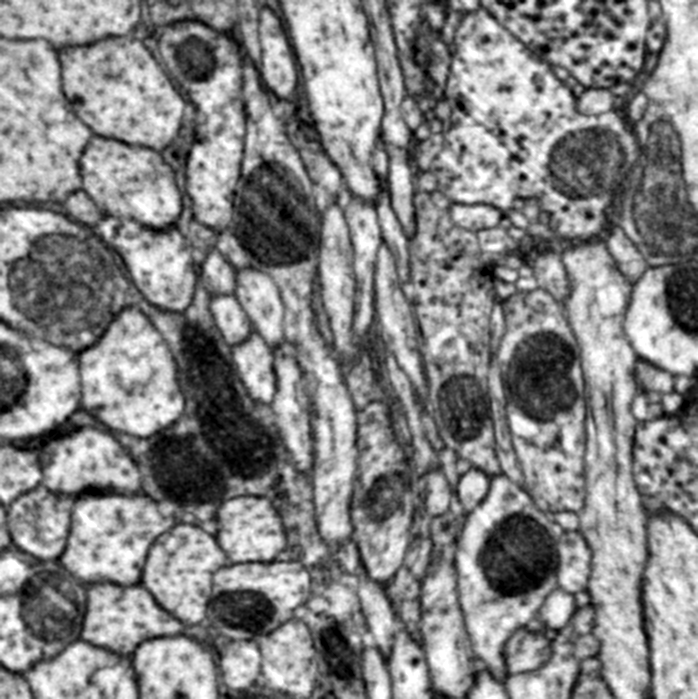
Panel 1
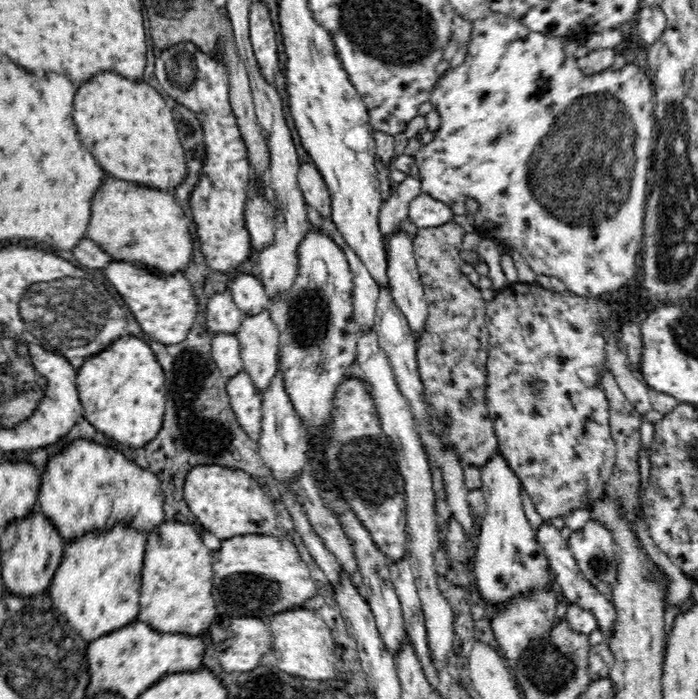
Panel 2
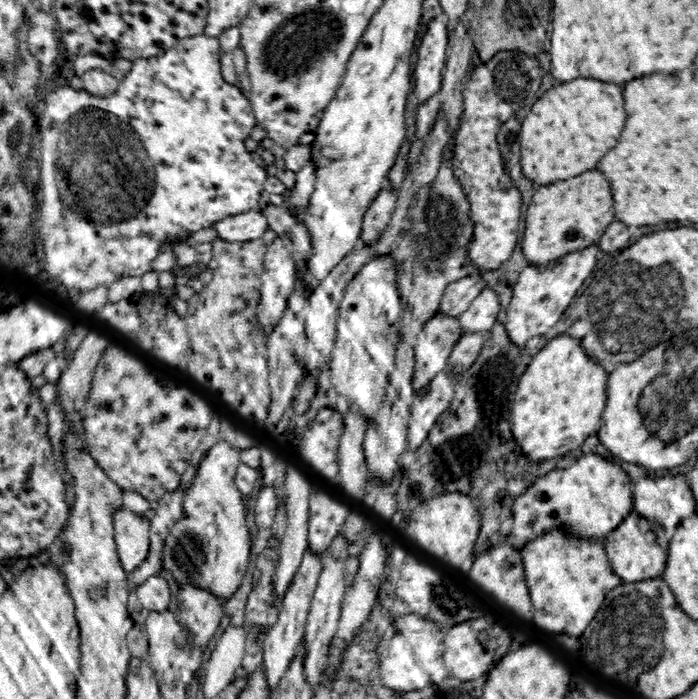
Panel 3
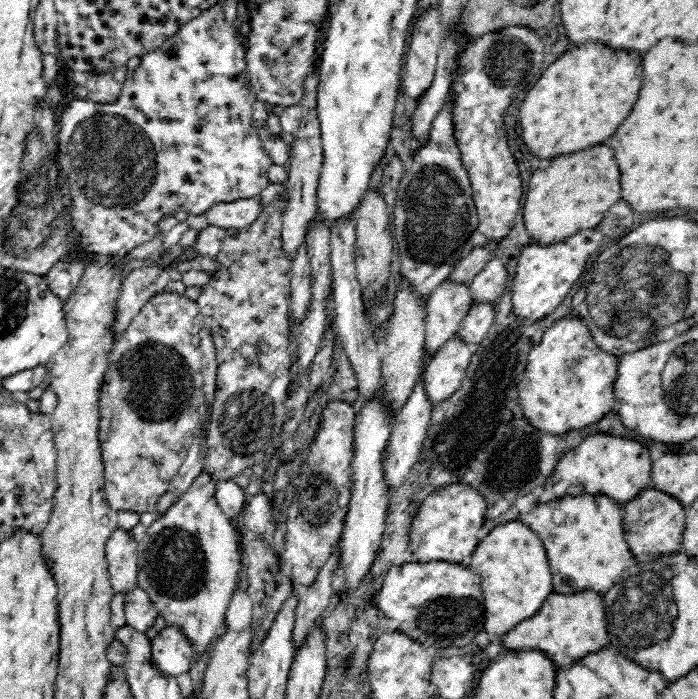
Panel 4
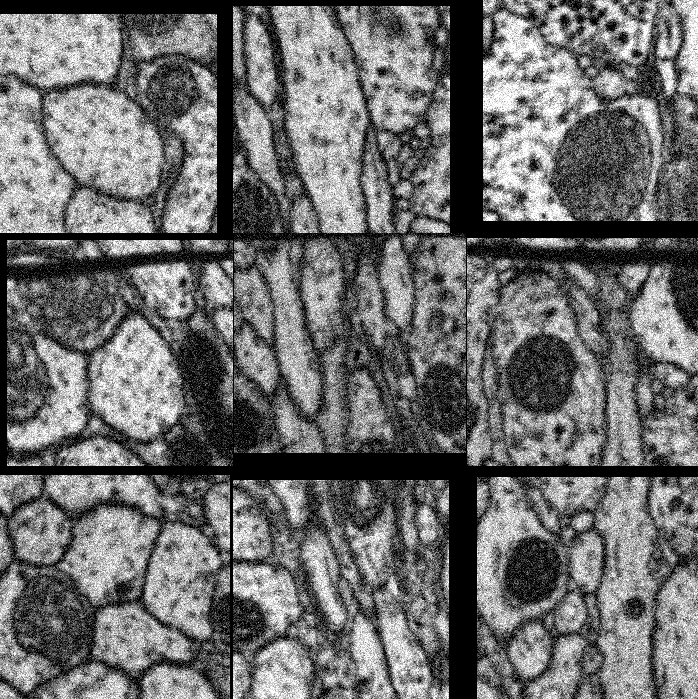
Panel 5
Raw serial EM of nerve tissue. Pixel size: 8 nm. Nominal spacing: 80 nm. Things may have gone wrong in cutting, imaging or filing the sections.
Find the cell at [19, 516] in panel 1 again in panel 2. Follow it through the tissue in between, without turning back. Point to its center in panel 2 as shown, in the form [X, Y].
[29, 558]

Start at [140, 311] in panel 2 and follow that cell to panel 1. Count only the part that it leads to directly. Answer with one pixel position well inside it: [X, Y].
[159, 261]

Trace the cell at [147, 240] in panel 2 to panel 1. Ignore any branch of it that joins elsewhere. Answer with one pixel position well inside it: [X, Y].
[129, 181]

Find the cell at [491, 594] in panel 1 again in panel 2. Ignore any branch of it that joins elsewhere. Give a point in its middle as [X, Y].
[506, 532]

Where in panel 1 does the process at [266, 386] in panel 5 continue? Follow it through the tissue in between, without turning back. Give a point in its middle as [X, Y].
[255, 363]

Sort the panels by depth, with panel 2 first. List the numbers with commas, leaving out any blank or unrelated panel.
2, 3, 5, 4, 1

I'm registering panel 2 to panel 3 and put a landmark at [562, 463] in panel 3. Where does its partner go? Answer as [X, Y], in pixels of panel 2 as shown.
[112, 440]

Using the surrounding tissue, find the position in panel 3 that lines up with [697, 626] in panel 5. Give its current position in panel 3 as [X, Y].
[35, 611]

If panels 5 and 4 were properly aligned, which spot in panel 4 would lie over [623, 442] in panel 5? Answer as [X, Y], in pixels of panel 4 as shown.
[75, 444]

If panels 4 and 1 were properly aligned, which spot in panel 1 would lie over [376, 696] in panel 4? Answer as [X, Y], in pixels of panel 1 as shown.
[309, 684]

